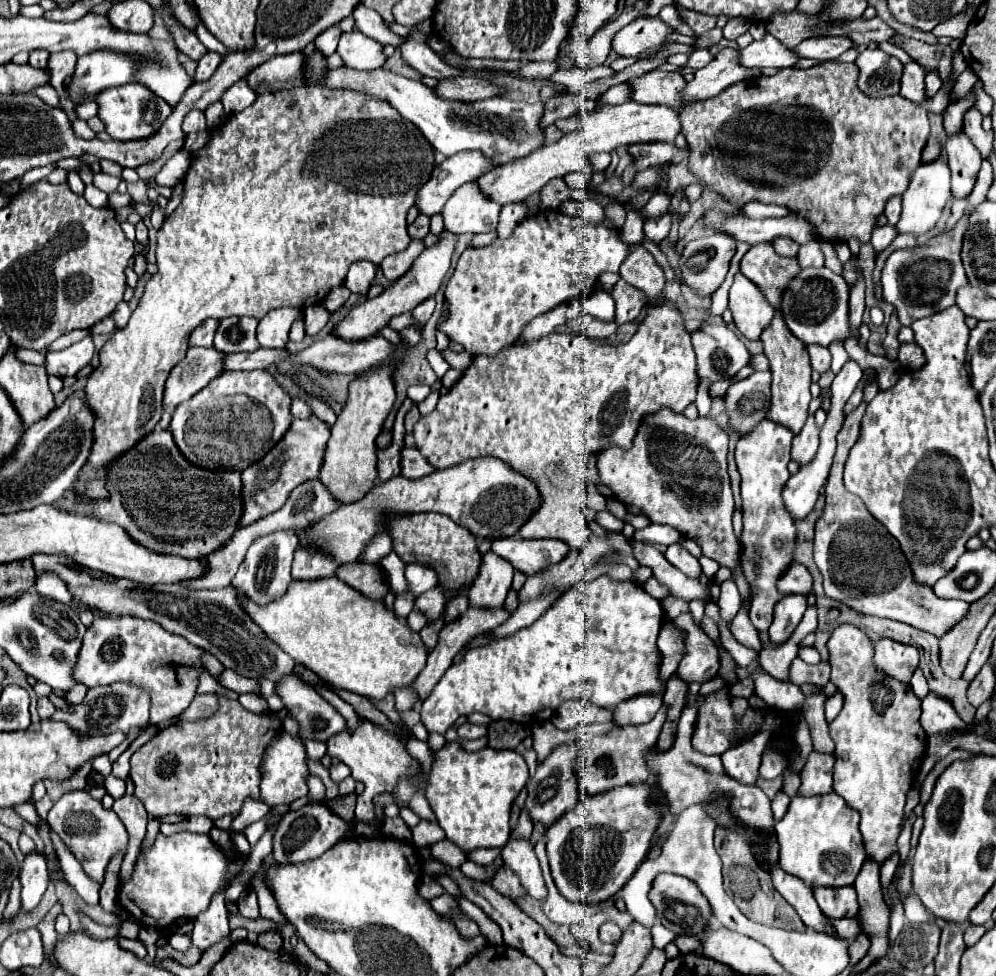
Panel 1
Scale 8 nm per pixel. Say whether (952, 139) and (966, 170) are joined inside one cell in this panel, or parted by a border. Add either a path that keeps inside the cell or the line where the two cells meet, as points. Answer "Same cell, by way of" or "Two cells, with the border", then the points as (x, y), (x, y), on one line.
Same cell, by way of (963, 155)

